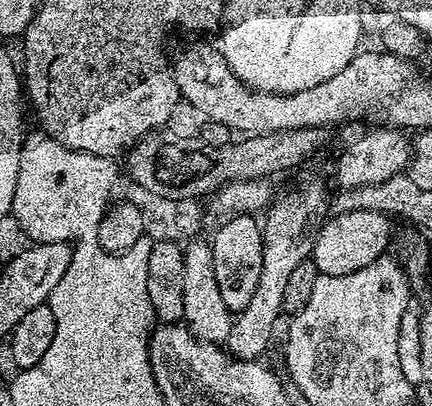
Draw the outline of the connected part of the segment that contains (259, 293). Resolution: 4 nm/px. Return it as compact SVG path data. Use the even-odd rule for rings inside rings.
M300 185L285 197L273 200L262 221L262 275L258 275L258 287L254 296L241 313L235 314L226 342L227 352L240 361L260 361L272 341L276 320L284 313L282 295L286 295L286 283L298 268L298 263L309 260L318 231L329 216L329 194L320 185Z

